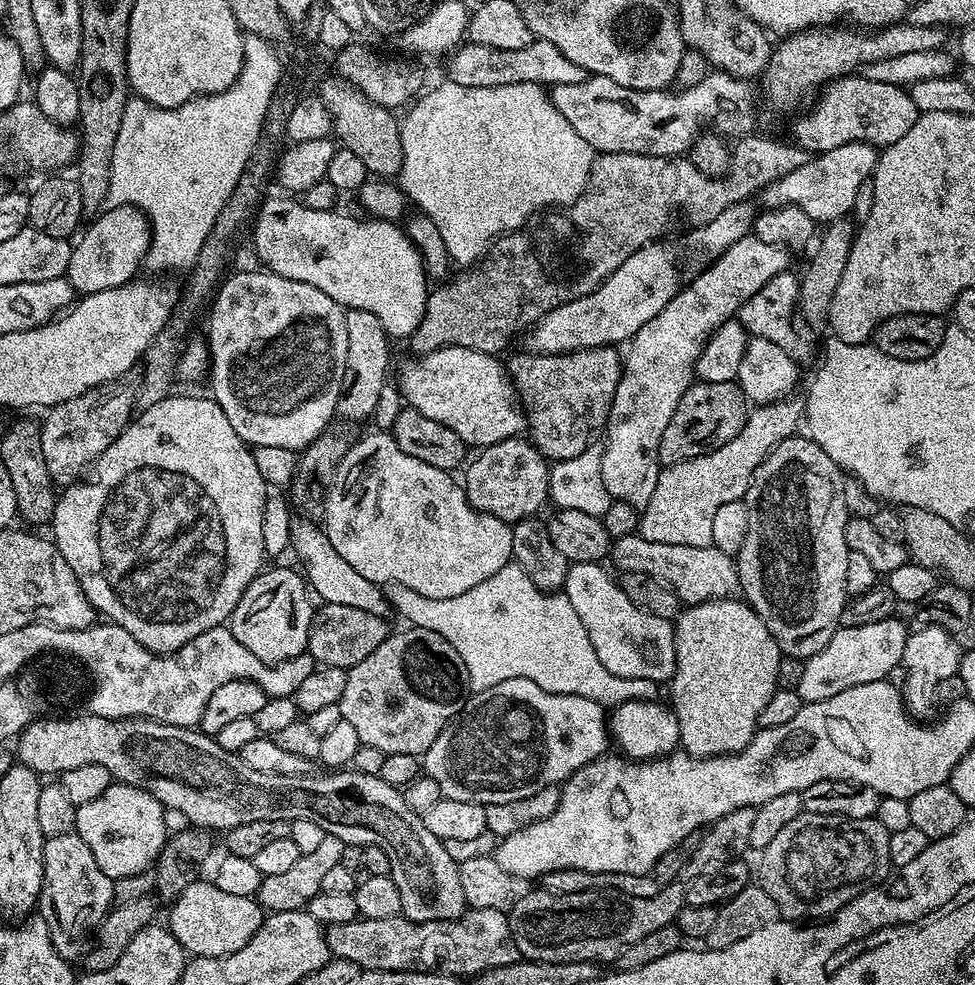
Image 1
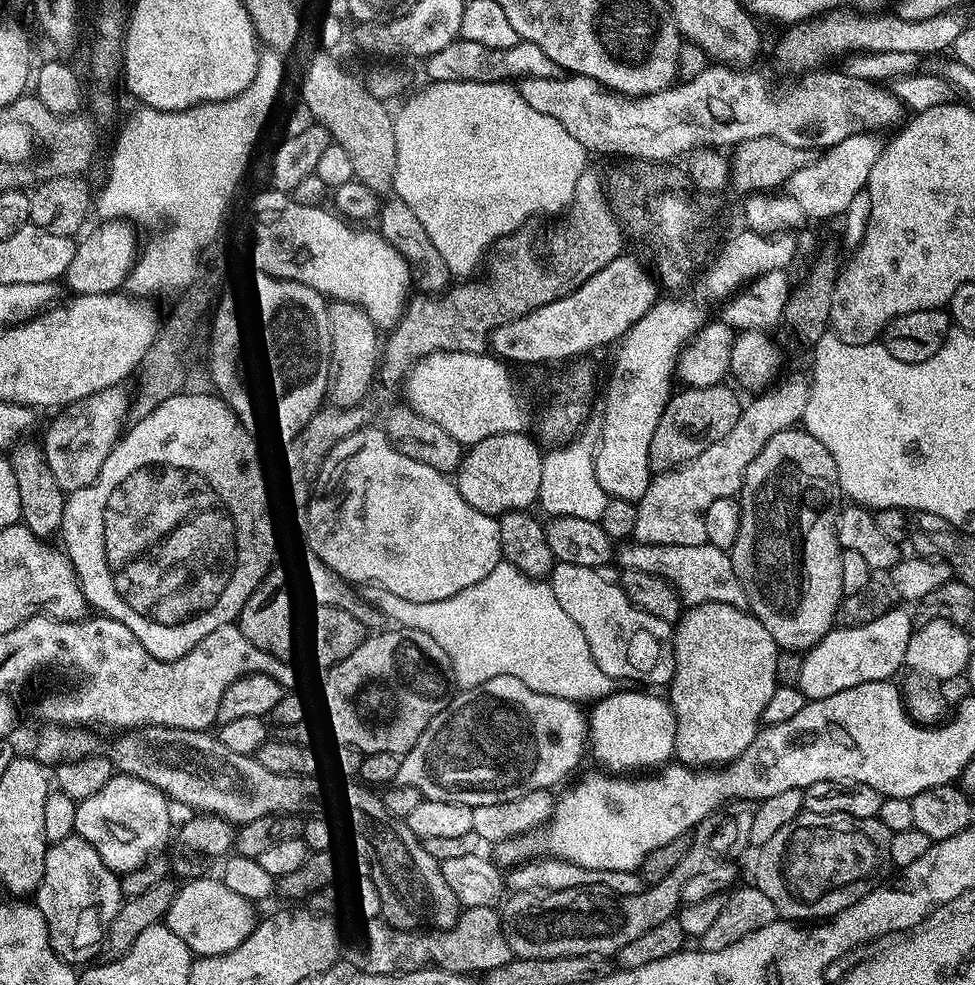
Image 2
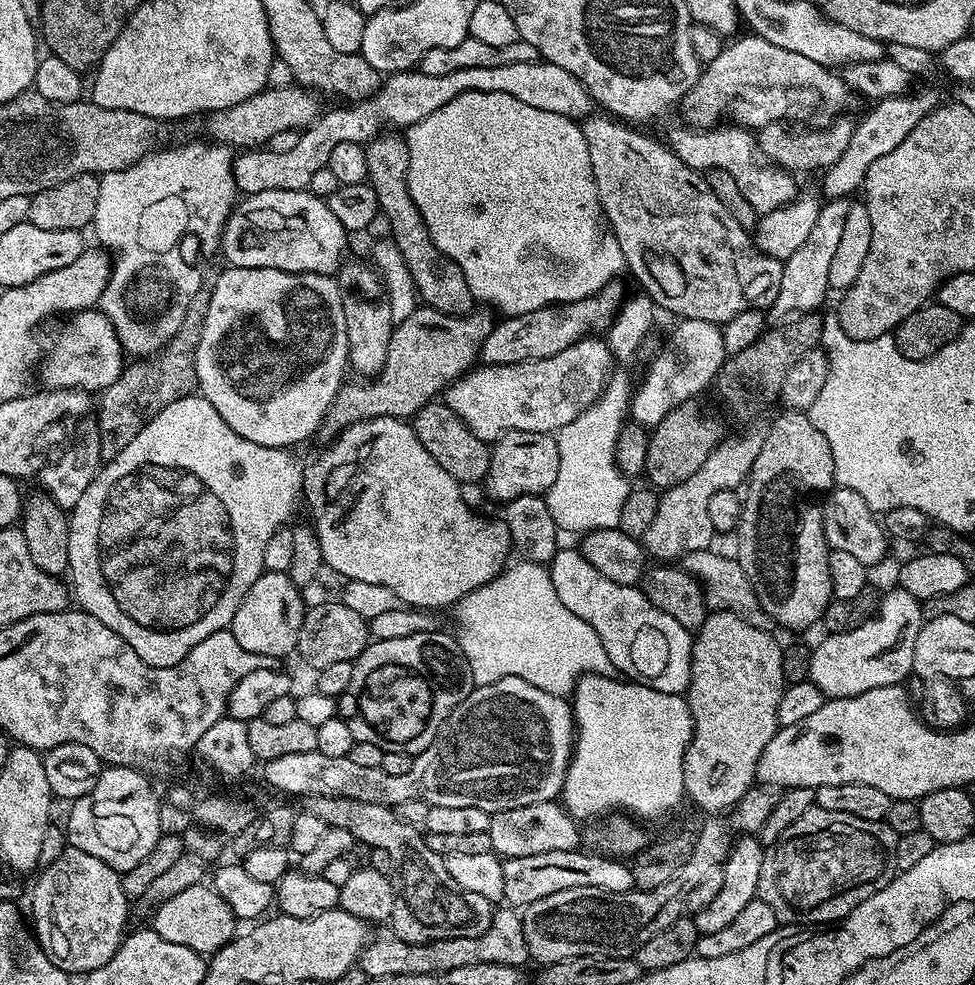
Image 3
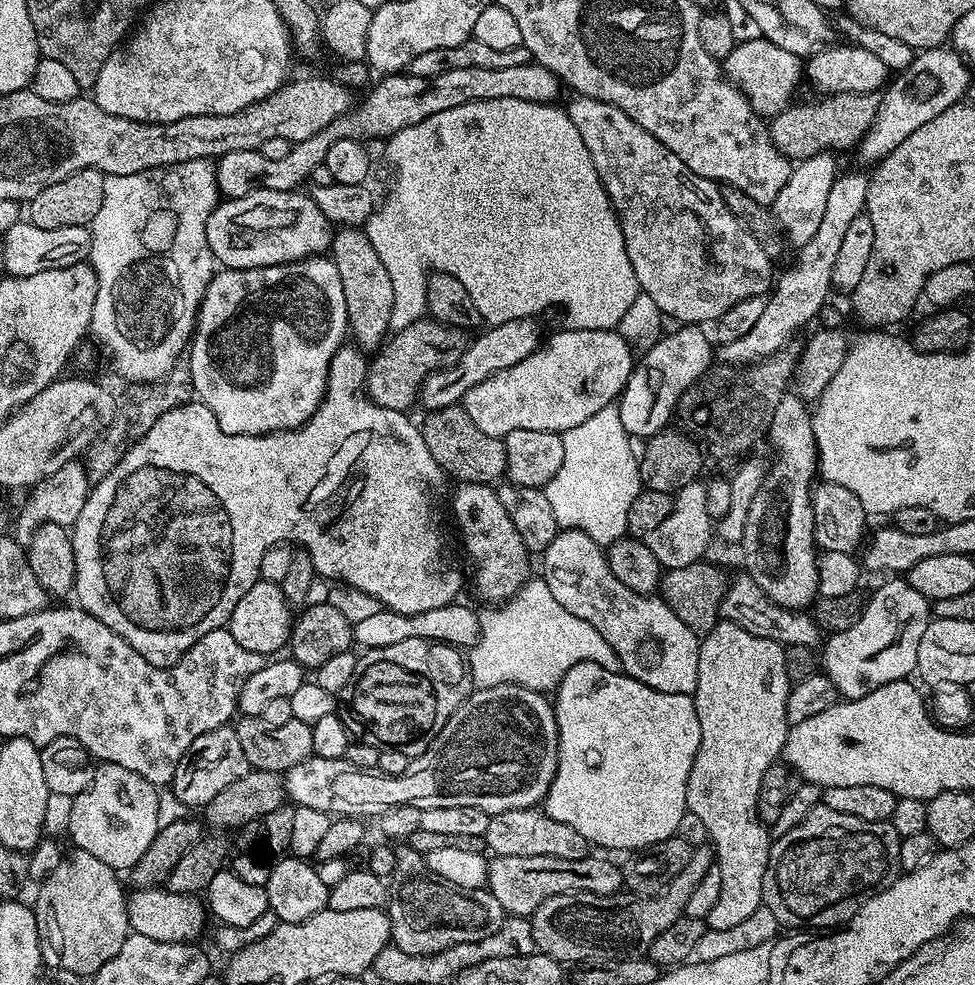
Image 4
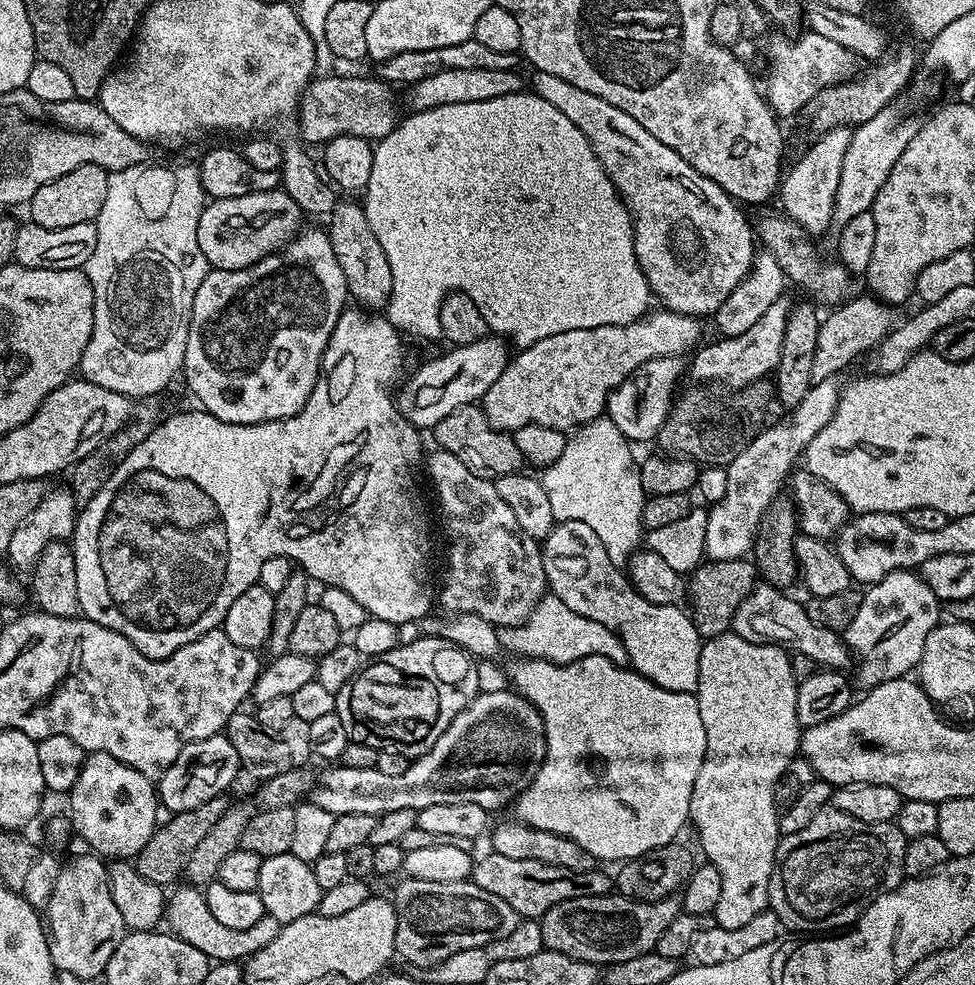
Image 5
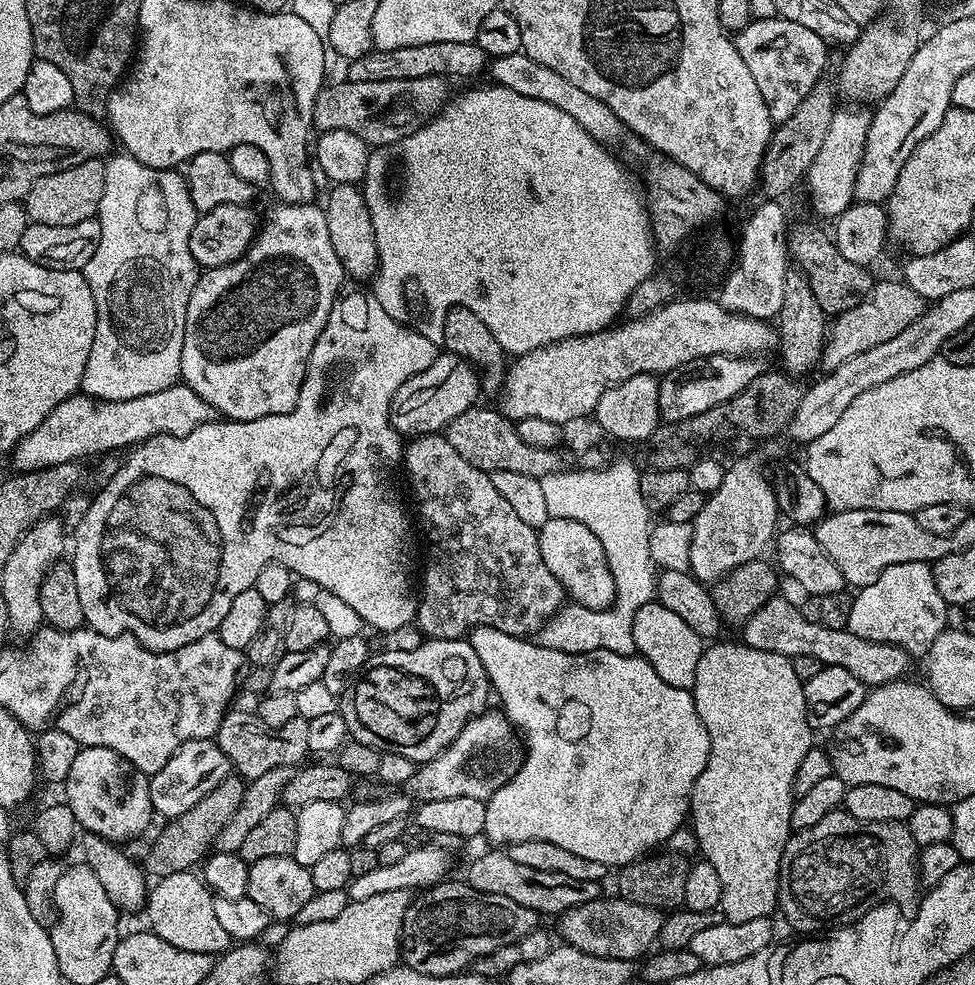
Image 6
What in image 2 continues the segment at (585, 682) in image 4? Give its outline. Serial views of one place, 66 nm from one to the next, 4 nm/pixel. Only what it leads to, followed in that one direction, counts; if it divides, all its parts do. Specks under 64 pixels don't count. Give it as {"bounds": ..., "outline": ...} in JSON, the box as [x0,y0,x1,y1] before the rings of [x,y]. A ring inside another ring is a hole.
{"bounds":[590,690,676,774],"outline":[[[620,690],[613,691],[610,696],[603,696],[600,700],[595,701],[591,705],[592,716],[590,712],[590,756],[593,756],[598,763],[601,764],[601,769],[607,770],[612,774],[628,774],[631,768],[656,768],[659,764],[661,766],[667,765],[673,759],[676,750],[676,713],[672,710],[672,705],[667,699],[664,700],[660,696],[651,696],[648,692],[620,692]]]}

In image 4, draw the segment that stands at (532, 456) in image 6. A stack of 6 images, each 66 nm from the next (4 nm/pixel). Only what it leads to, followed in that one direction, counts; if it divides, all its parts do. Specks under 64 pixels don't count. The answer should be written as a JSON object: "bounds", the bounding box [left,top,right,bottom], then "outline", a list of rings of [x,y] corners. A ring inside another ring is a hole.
{"bounds":[420,404,507,485],"outline":[[[451,404],[437,412],[428,412],[425,417],[420,424],[420,433],[424,435],[426,446],[430,446],[430,454],[434,454],[434,462],[438,462],[449,477],[457,476],[457,481],[466,484],[495,485],[507,473],[503,439],[482,434],[463,406]]]}

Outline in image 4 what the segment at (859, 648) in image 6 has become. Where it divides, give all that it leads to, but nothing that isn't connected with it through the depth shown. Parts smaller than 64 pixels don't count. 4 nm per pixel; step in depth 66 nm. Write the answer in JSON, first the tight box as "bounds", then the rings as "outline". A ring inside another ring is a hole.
{"bounds":[719,575,822,649],"outline":[[[739,575],[731,577],[728,592],[720,604],[719,615],[723,619],[733,620],[738,626],[742,626],[742,630],[750,630],[750,634],[758,634],[758,638],[770,638],[789,649],[812,648],[816,643],[816,647],[821,643],[822,629],[807,611],[783,608],[768,597],[766,590],[762,590],[762,586],[758,586],[752,576]]]}

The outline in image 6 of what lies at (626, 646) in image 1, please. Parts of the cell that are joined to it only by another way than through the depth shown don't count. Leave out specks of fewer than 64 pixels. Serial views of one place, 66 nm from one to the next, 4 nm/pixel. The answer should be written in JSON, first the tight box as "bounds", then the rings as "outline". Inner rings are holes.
{"bounds":[538,516,705,690],"outline":[[[549,516],[538,533],[542,559],[550,573],[561,583],[567,599],[590,610],[611,608],[613,600],[616,599],[616,587],[611,578],[602,542],[595,536],[594,531],[574,518]],[[658,602],[642,606],[638,614],[634,614],[632,633],[636,652],[654,670],[658,670],[658,678],[662,678],[662,682],[670,682],[670,686],[689,690],[694,686],[694,678],[698,674],[698,658],[704,653],[705,645],[702,637],[690,630],[690,626],[686,626],[686,622],[682,622],[674,610],[666,610],[666,606]]]}

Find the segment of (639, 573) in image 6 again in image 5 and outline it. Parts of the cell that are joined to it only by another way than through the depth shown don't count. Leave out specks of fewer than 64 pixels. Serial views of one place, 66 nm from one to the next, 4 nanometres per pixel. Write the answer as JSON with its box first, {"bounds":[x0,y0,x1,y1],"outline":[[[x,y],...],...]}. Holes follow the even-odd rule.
{"bounds":[506,416,646,666],"outline":[[[601,416],[591,423],[583,425],[568,441],[562,454],[543,471],[540,481],[549,495],[557,523],[578,521],[590,526],[594,534],[601,538],[602,544],[610,556],[612,564],[622,566],[629,556],[637,551],[636,544],[644,536],[642,512],[646,494],[642,490],[639,463],[632,456],[631,443],[607,416]],[[536,608],[529,614],[529,618],[520,627],[509,627],[506,634],[506,644],[513,648],[520,658],[529,660],[548,660],[552,664],[569,664],[575,660],[582,658],[590,658],[591,656],[601,656],[606,658],[612,664],[621,666],[628,664],[628,655],[622,646],[620,639],[616,637],[615,632],[611,632],[606,626],[602,626],[598,622],[594,622],[590,618],[582,618],[582,614],[574,614],[574,610],[569,608]]]}

